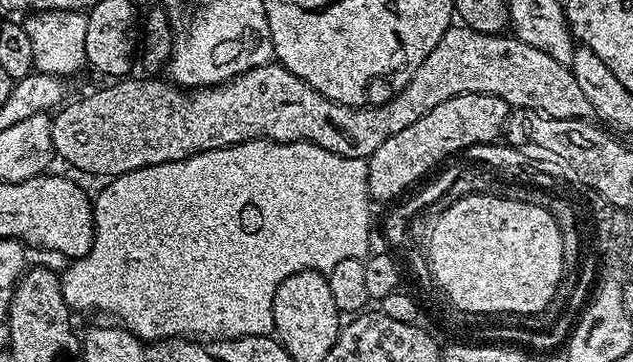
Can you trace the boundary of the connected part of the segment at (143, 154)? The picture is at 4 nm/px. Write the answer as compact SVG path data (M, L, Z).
M451 25L447 33L443 33L439 45L435 45L435 49L427 53L423 65L419 65L408 83L398 90L401 92L394 99L387 100L382 107L362 105L351 108L331 101L276 61L236 75L218 86L198 87L193 90L178 87L164 78L157 79L161 77L133 78L118 78L109 83L110 87L101 87L74 103L66 102L52 116L51 137L58 160L62 159L75 170L86 171L89 175L116 177L145 166L163 165L164 162L179 161L208 150L223 149L253 139L268 139L279 143L309 142L343 157L368 160L375 149L379 149L379 145L387 141L387 137L395 137L395 133L407 129L407 125L415 125L415 121L431 113L435 105L467 93L503 97L510 108L540 111L543 115L550 115L552 119L589 121L595 115L591 101L587 101L583 89L579 89L579 81L575 81L572 66L561 64L542 50L532 48L516 37L505 33L484 35L464 25Z

